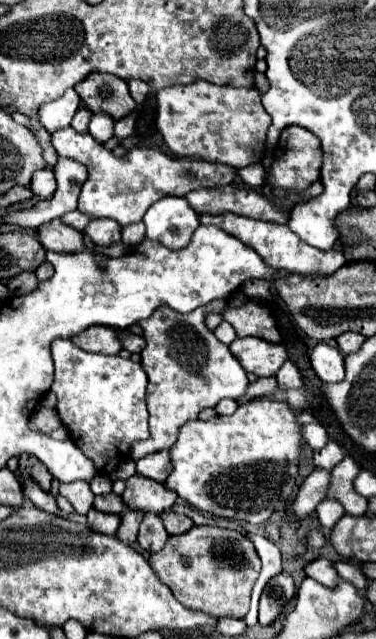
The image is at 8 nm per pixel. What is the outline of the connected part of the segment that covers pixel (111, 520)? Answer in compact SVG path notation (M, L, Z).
M91 509L87 513L87 521L89 521L89 527L95 531L95 533L103 533L103 535L115 535L119 523L121 523L121 517L119 515L109 515L109 513L101 513L97 509Z

